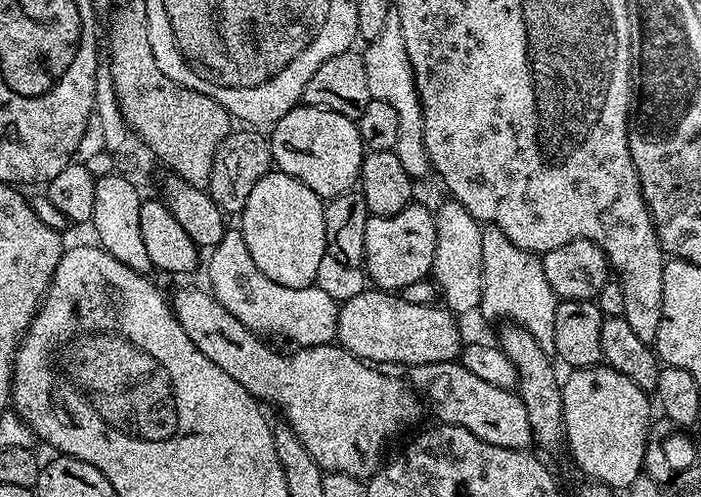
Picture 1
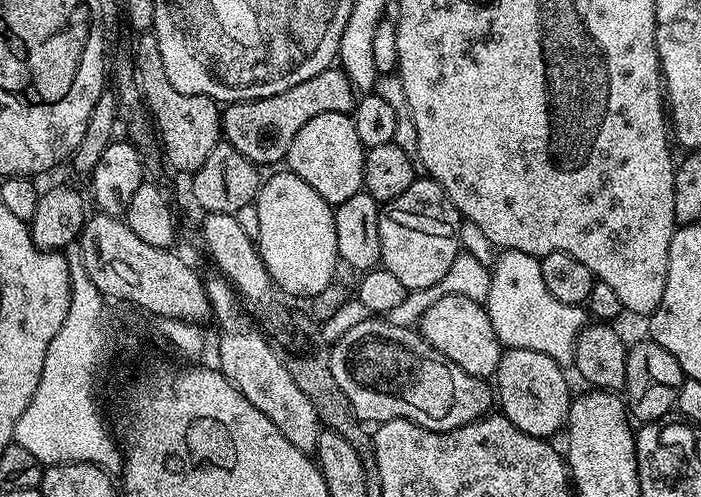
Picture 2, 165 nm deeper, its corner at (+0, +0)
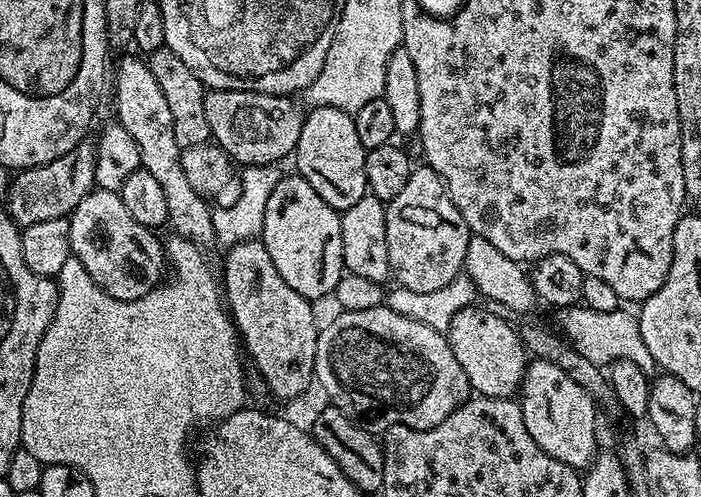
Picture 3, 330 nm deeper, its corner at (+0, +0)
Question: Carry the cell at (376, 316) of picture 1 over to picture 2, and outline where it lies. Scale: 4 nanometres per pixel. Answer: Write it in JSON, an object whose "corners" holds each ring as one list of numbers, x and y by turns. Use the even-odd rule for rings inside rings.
{"corners":[[462,294,438,298,438,302,434,302,434,306,420,316,418,331,436,352,462,366,466,374,481,378,495,377,502,345,494,334,494,326,490,326,488,309,481,301,471,300]]}

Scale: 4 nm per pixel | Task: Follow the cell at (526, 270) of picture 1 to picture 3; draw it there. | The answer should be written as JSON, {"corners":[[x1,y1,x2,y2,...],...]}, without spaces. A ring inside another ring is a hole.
{"corners":[[583,306,566,308,559,313,561,328,559,331,563,339,571,344,578,354,582,354,583,358,588,358,596,365,607,366,614,360,629,360,635,362,643,372,655,373,656,363,650,349,646,347,646,341,642,339,639,319,633,313,631,316,624,311,623,307,619,307,610,314,598,314,598,310,590,310]]}

